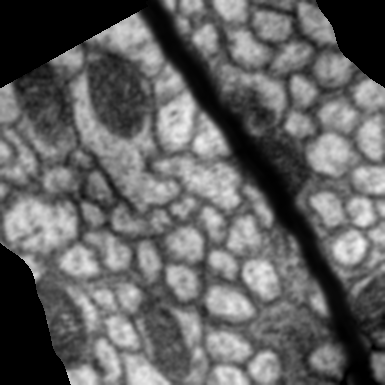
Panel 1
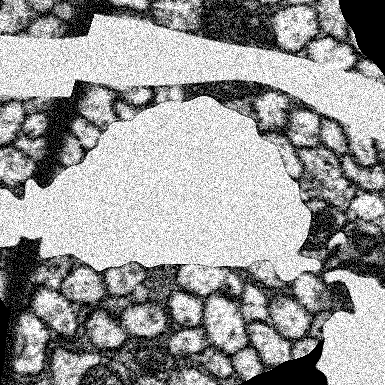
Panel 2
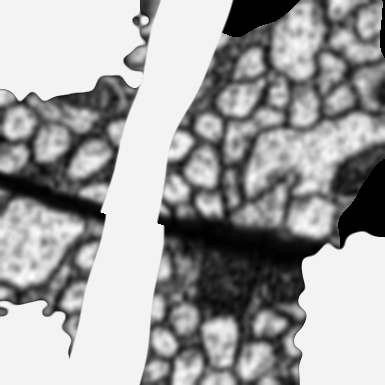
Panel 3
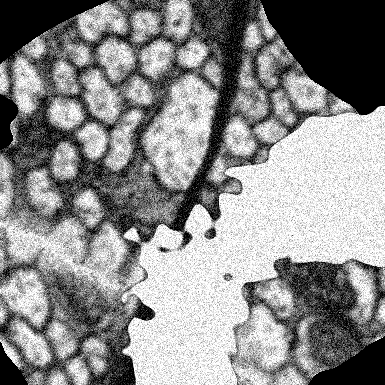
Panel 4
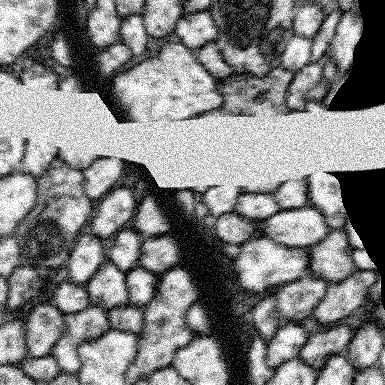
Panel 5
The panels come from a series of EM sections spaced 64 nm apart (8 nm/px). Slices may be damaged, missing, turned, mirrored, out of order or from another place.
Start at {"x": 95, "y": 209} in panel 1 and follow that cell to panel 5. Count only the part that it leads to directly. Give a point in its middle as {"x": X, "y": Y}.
{"x": 40, "y": 370}

